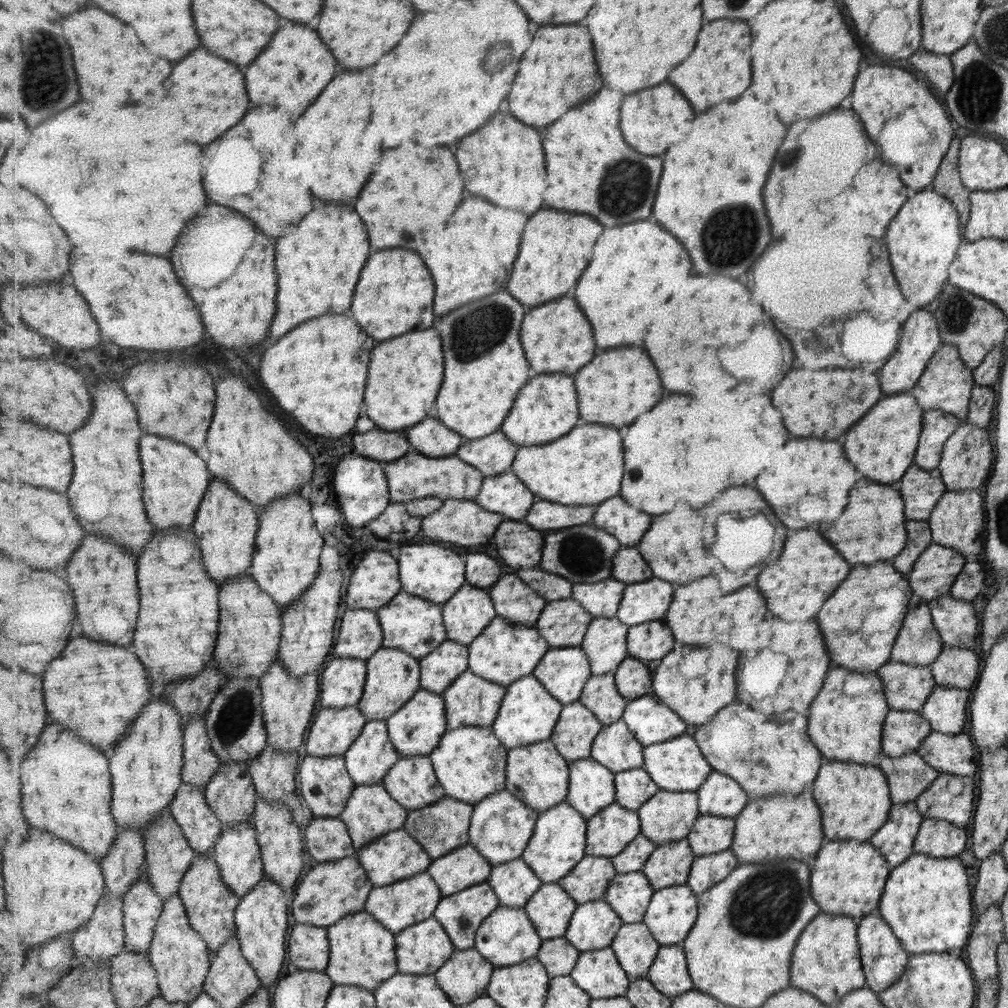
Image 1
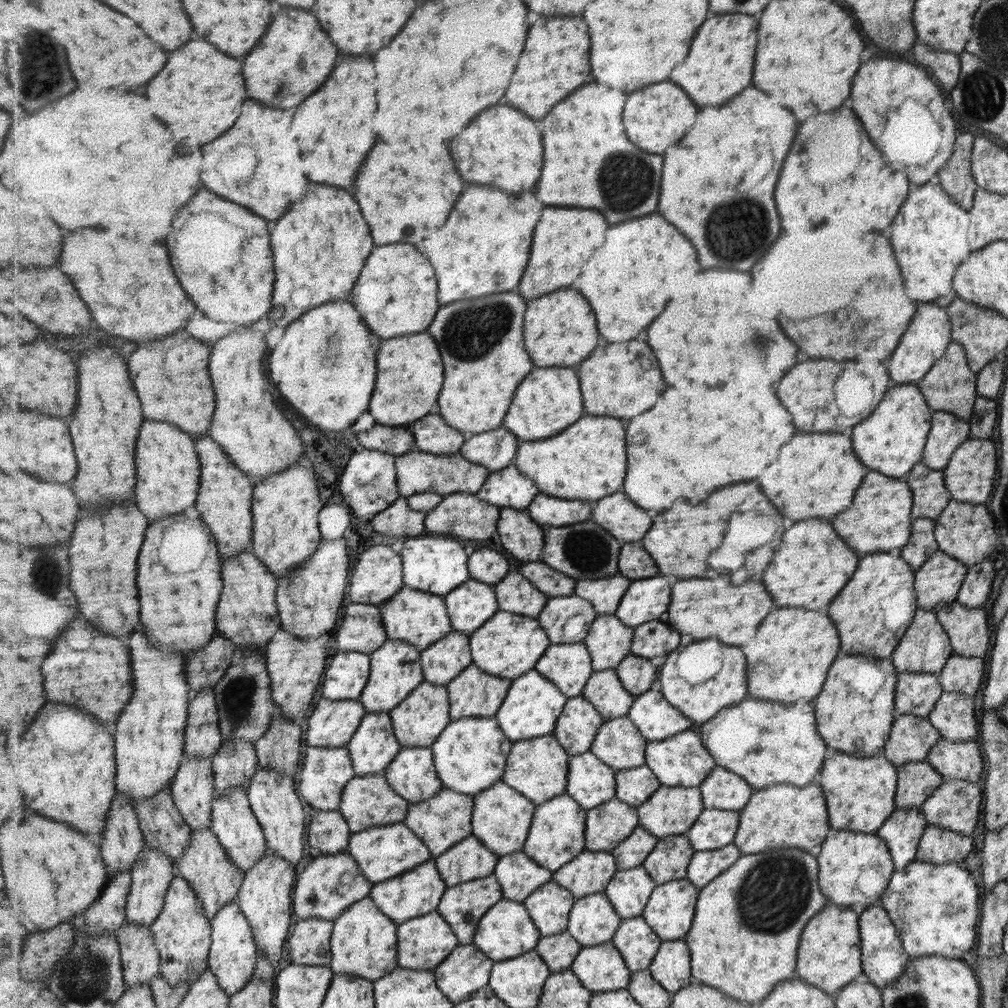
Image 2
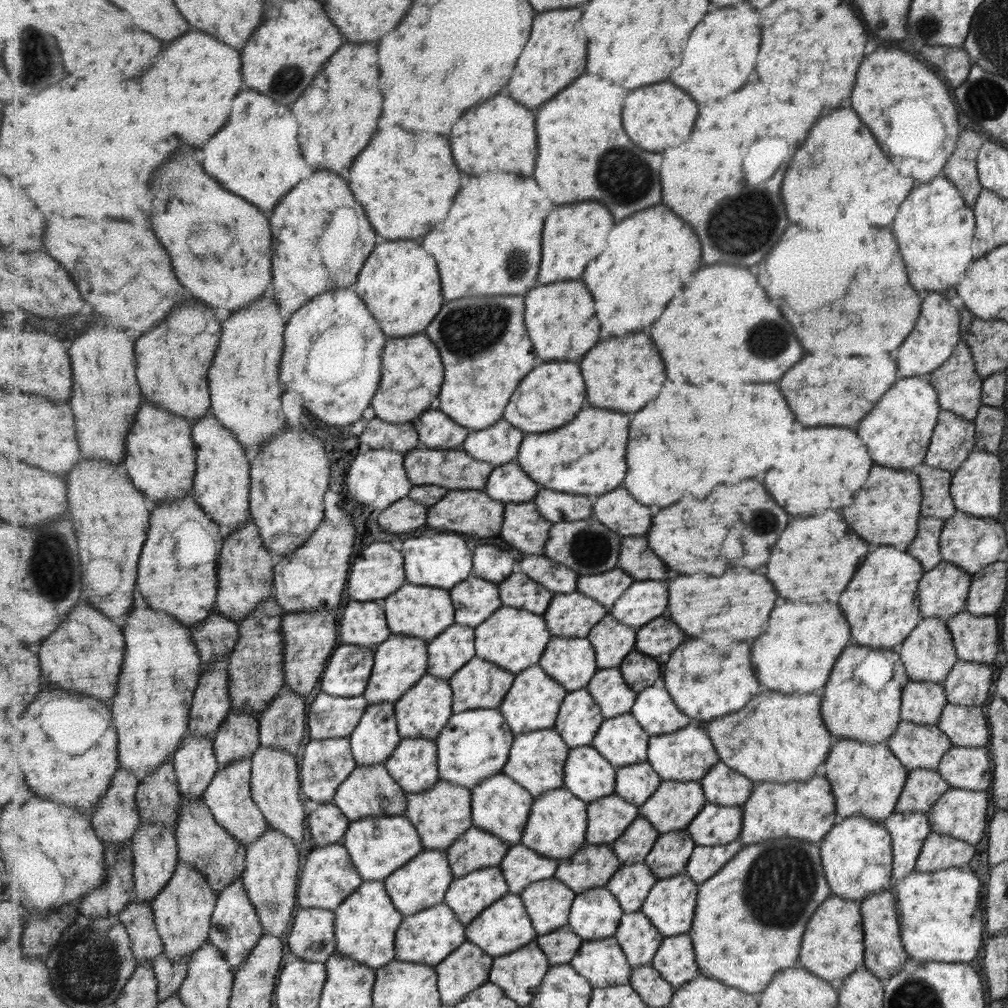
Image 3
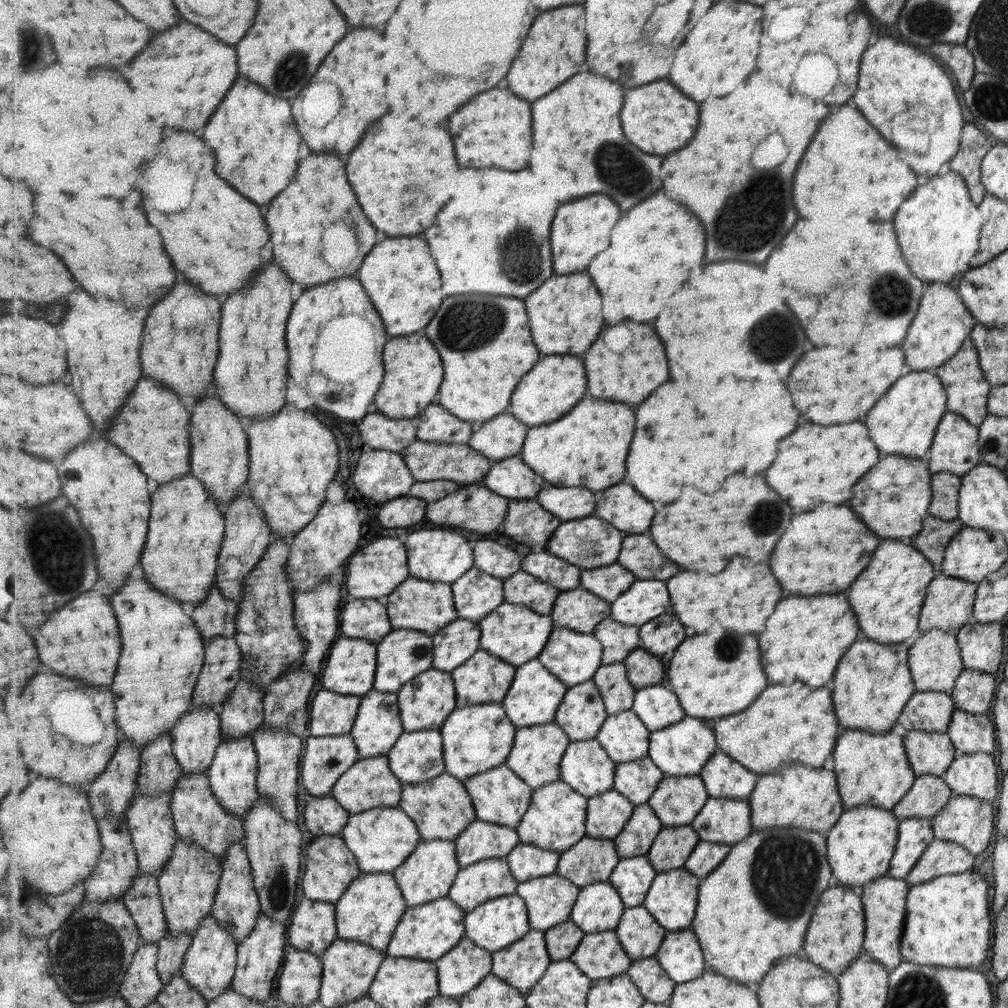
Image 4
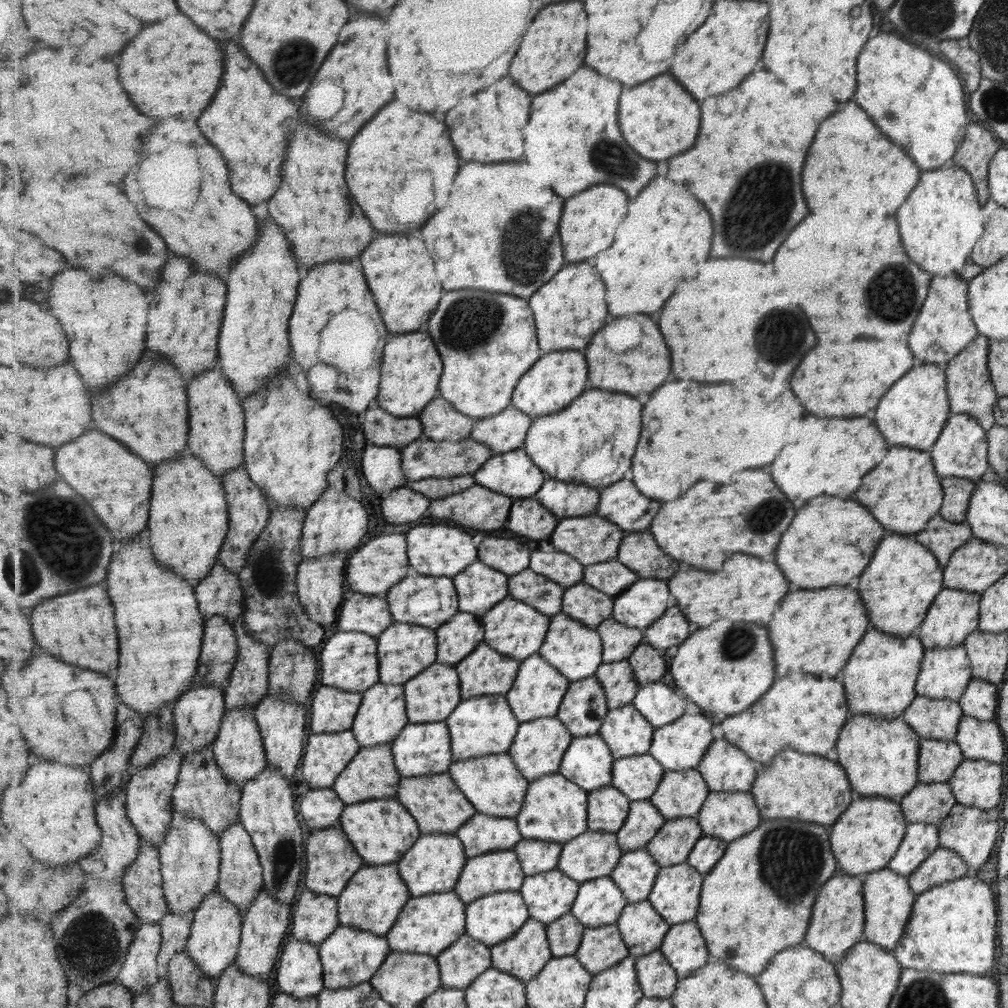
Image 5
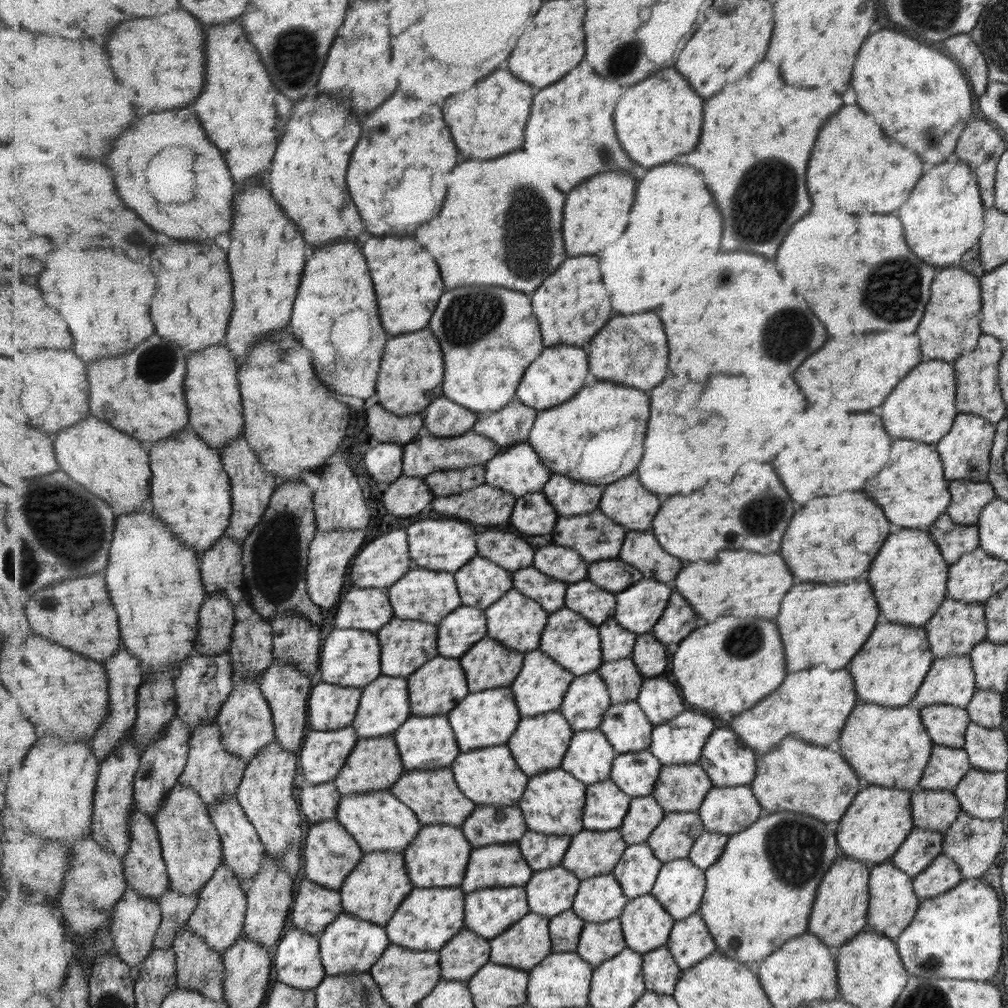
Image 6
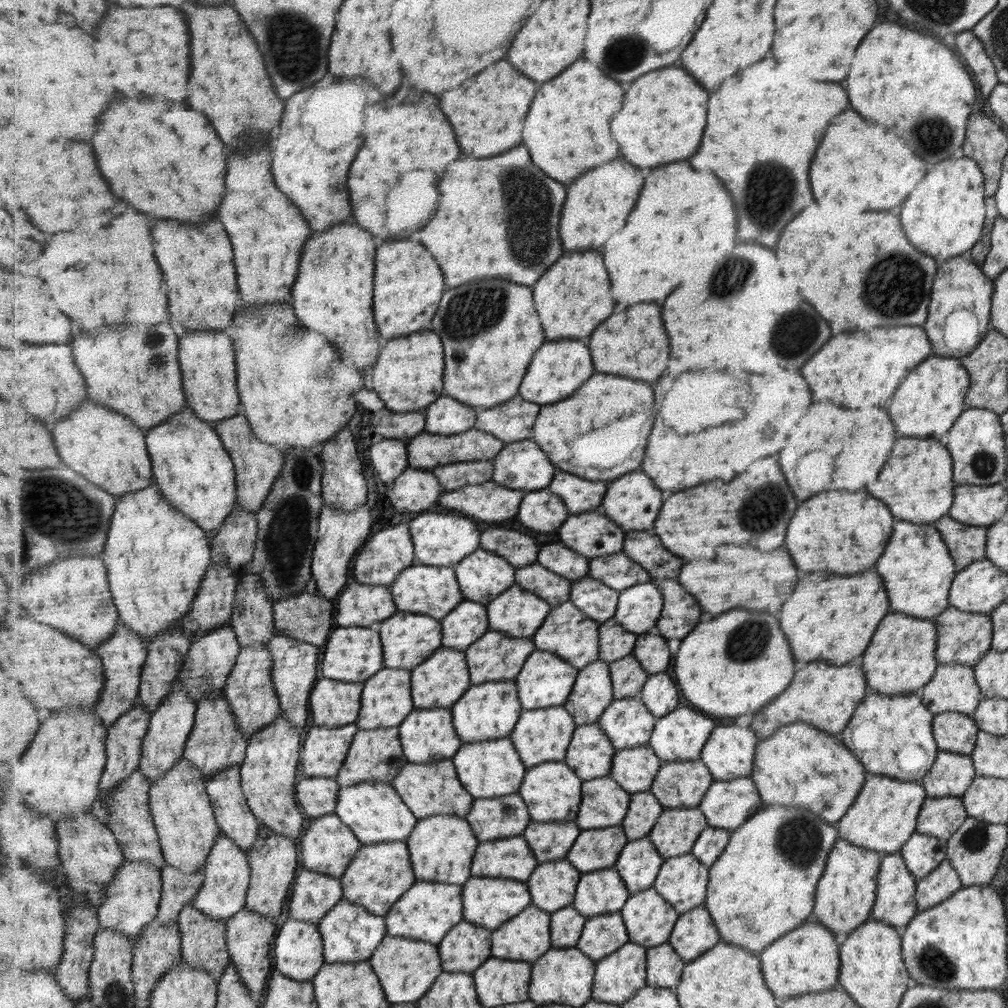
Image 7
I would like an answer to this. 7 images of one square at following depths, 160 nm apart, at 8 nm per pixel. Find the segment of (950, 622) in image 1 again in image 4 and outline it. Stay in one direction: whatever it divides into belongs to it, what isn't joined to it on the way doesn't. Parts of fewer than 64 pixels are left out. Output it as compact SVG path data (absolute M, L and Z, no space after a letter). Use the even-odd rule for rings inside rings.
M971 620L963 624L954 636L964 668L978 670L995 677L997 668L1003 660L1000 624L997 622L979 624Z

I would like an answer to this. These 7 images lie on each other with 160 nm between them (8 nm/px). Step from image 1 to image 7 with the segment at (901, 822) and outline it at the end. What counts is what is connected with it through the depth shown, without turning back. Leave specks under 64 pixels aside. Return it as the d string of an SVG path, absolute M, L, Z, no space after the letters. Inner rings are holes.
M915 832L901 845L898 853L909 874L919 880L945 859L945 843L946 840Z

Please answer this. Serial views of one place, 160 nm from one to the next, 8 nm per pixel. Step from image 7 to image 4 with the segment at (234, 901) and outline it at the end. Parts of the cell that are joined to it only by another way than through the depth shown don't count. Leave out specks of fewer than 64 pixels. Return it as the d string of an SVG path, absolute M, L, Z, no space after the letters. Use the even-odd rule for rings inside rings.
M210 913L194 935L192 946L189 947L180 972L207 1000L217 1000L232 986L238 967L238 948L239 944L236 943L234 936Z

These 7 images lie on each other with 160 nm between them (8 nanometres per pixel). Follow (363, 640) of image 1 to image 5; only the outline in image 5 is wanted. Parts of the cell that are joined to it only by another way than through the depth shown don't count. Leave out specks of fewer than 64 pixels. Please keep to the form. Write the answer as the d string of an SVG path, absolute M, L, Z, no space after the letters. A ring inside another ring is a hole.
M351 592L345 604L341 605L341 616L337 624L338 631L365 632L379 636L393 624L393 618L389 604L383 598Z

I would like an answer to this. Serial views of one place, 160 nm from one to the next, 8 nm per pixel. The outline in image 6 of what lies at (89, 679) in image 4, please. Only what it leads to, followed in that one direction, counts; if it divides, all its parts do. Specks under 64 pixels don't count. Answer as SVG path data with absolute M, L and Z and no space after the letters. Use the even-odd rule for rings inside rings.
M99 572L87 578L69 578L65 584L55 584L49 592L37 592L37 596L29 600L27 608L33 632L97 662L113 658L117 648L121 647L121 626L117 622L116 608L107 592L105 580L105 572Z

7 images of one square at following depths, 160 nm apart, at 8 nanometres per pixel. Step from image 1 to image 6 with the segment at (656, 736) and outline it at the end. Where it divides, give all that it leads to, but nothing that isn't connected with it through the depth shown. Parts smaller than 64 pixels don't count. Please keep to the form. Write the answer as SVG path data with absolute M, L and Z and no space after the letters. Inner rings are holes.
M669 676L645 678L637 702L656 726L679 716L686 708L679 690L669 682Z

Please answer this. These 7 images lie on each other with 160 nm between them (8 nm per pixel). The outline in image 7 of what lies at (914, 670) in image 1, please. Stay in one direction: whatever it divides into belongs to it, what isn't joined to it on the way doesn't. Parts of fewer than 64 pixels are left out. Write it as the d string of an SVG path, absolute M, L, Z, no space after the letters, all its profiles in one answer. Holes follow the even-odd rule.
M949 711L934 714L931 730L938 751L965 756L973 752L978 728L967 715Z

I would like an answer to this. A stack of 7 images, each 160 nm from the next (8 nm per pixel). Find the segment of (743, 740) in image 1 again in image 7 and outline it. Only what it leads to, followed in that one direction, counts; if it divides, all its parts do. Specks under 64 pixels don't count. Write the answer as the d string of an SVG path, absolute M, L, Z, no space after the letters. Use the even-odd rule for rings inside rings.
M825 662L805 664L793 678L791 688L777 696L773 704L767 704L765 708L761 708L761 712L756 712L749 727L756 732L760 740L772 738L781 726L795 722L814 726L832 736L845 728L859 706L859 700L863 702L864 696L865 676L859 666L829 666Z

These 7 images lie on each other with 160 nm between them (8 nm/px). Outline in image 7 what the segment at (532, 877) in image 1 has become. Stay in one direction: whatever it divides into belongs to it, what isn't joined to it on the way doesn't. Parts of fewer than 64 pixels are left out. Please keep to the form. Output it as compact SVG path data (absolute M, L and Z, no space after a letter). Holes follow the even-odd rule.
M532 821L525 829L524 837L533 849L539 864L566 858L576 843L582 828L572 822Z

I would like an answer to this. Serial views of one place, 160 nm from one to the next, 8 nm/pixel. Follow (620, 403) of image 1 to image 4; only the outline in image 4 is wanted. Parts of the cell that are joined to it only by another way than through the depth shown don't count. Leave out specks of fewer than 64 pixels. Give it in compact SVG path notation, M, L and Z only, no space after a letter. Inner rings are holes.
M631 322L629 328L633 330L633 346L629 352L615 356L609 352L603 336L593 344L593 348L585 354L585 366L589 372L589 392L595 398L605 398L613 402L627 402L627 404L641 404L647 400L661 384L669 380L669 366L665 358L665 346L657 336L655 328L649 324L635 324Z

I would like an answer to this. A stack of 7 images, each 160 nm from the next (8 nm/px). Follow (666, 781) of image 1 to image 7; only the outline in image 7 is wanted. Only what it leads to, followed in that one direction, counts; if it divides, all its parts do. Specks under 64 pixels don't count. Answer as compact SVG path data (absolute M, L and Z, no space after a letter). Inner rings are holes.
M687 707L681 708L677 712L670 712L669 715L658 719L647 746L653 749L663 763L701 760L705 746L712 732L716 730L716 726L717 724L713 720L709 720L703 712L695 712Z

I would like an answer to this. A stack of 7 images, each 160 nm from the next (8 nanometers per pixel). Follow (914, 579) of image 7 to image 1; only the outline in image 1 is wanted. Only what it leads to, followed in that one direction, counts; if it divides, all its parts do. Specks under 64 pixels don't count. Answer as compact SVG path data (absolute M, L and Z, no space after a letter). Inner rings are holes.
M875 562L871 570L869 566L853 566L853 572L845 576L845 584L841 584L841 588L837 588L837 592L825 600L821 616L817 616L817 626L825 636L825 648L829 648L833 662L855 674L875 672L876 668L885 664L907 612L906 604L911 593L906 575L897 572L891 562ZM839 628L841 636L847 634L847 638L839 638Z

